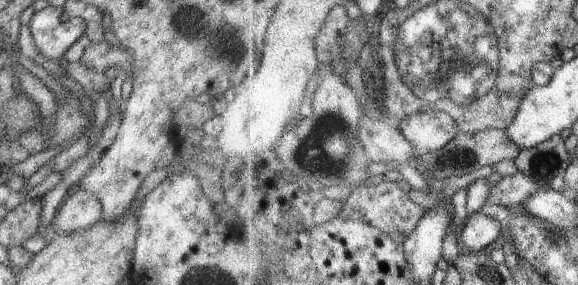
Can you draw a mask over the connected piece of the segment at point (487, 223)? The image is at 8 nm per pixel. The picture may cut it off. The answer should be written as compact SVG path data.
M483 212L469 215L462 231L462 242L468 252L488 252L493 246L500 245L506 229L498 219Z

